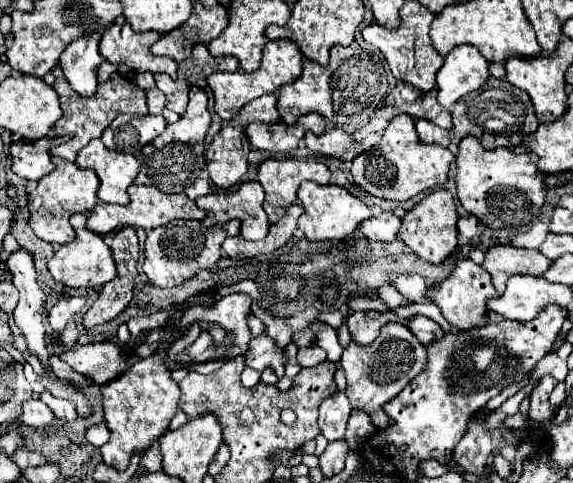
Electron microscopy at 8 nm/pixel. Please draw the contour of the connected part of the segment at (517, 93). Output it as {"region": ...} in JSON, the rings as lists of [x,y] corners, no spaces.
{"region":[[[490,76],[480,90],[466,94],[464,98],[460,98],[460,102],[456,102],[454,128],[448,132],[448,136],[446,136],[446,130],[442,130],[440,126],[436,126],[428,120],[418,120],[416,132],[424,144],[440,144],[444,148],[450,148],[452,144],[458,144],[464,136],[476,136],[476,138],[480,138],[484,148],[494,150],[494,148],[502,148],[502,146],[504,148],[518,146],[524,140],[524,136],[530,136],[538,130],[538,124],[540,122],[534,114],[530,96],[524,90],[512,86],[510,82],[496,80]]]}

